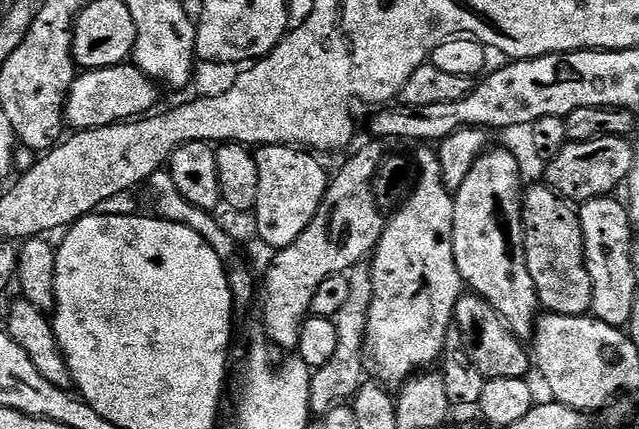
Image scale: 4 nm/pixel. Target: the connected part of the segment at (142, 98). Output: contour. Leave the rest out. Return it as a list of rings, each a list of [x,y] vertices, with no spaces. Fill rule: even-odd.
[[[128,62],[120,63],[117,67],[107,69],[95,69],[94,71],[85,69],[74,78],[69,96],[65,102],[65,121],[74,132],[89,131],[93,127],[109,127],[112,123],[124,123],[142,118],[154,110],[157,103],[158,84],[147,78],[138,67],[130,65]]]

